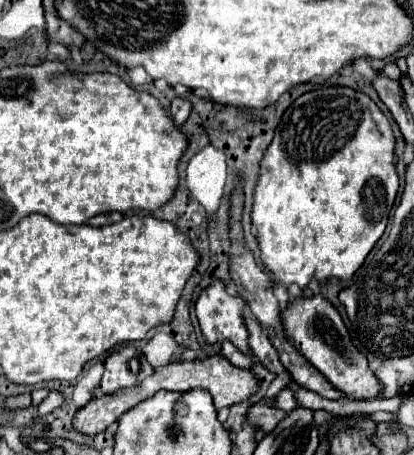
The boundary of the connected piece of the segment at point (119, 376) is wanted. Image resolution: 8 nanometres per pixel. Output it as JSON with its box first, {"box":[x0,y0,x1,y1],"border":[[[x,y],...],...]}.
{"box":[102,346,154,394],"border":[[[124,346],[112,352],[104,362],[102,392],[114,394],[120,388],[136,386],[152,372],[154,368],[148,364],[148,360],[140,350],[136,350],[134,346]]]}

